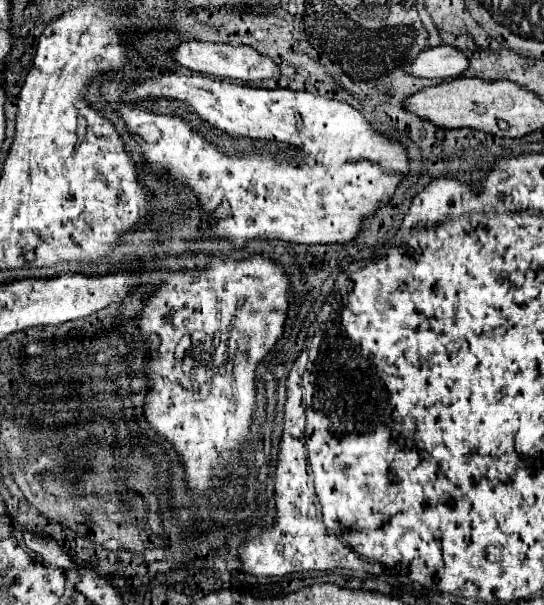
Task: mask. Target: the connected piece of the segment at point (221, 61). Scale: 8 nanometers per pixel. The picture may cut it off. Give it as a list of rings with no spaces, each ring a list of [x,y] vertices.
[[[184,42],[176,48],[172,54],[174,60],[178,60],[182,66],[190,68],[192,72],[198,72],[202,76],[212,76],[212,78],[222,78],[222,80],[238,80],[238,82],[260,82],[260,80],[270,80],[278,78],[282,72],[274,60],[268,56],[260,54],[252,46],[230,46],[230,44],[204,44],[204,42]]]

